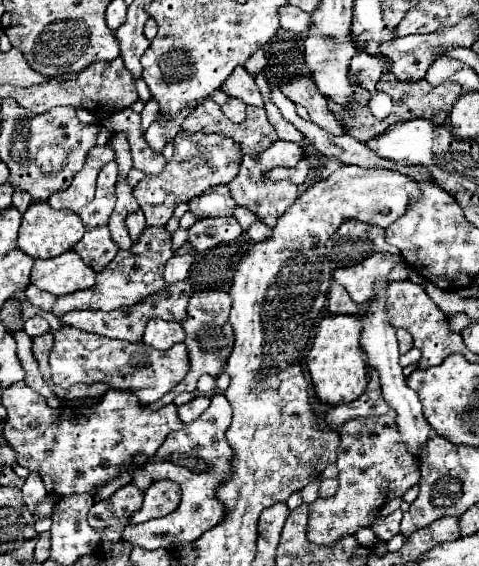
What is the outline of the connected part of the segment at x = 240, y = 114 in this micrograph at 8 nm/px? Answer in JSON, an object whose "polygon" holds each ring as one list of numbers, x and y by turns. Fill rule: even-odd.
{"polygon":[[229,97,229,101,223,105,223,113,225,113,227,119,231,119,233,123,243,123,243,121,245,121,245,109,247,109,247,105,245,105,243,101,231,99,231,97]]}

